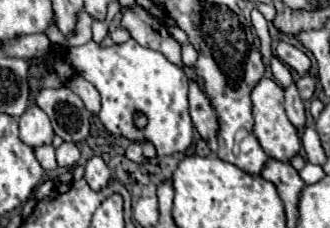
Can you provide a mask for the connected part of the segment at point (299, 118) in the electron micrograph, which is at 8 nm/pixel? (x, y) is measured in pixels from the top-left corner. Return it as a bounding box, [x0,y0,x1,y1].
[285,83,305,129]

